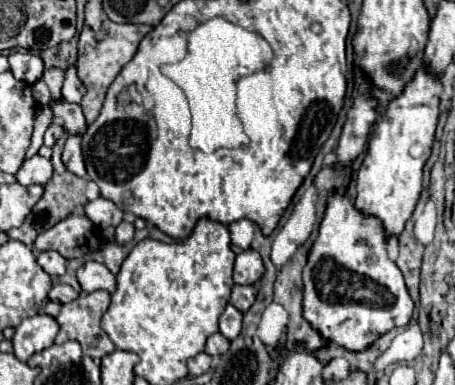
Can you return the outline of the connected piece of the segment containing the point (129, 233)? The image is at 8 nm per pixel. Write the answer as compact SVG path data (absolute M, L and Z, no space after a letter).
M121 221L117 225L117 229L115 229L115 241L119 245L125 245L125 243L129 243L133 239L133 233L135 233L135 227L129 221Z

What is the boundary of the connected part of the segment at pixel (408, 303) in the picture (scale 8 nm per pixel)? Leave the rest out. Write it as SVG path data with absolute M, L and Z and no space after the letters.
M345 193L329 197L325 217L319 227L319 235L309 251L309 261L303 269L303 317L305 321L325 337L349 351L365 351L383 333L403 327L411 321L413 299L405 287L399 267L387 257L387 237L379 219L365 217L349 201Z

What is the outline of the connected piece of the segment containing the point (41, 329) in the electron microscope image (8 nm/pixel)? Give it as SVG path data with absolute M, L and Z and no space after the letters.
M37 313L33 317L23 319L13 335L15 357L19 361L27 361L31 355L51 347L57 331L57 321L45 313Z

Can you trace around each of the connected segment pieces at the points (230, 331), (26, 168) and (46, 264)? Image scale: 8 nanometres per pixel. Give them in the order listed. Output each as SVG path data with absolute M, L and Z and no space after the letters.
M227 305L227 309L219 317L219 333L225 339L233 341L241 333L241 321L243 321L243 313L237 311L233 305Z
M39 153L25 159L21 169L15 173L15 179L21 183L21 185L45 185L53 175L53 167L51 167L51 161L41 157Z
M43 251L37 255L37 261L39 265L45 269L45 273L49 273L55 281L65 275L65 265L67 265L67 259L61 257L57 251Z

